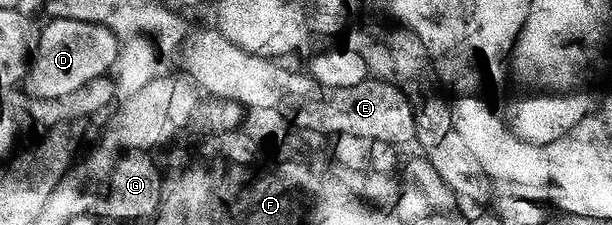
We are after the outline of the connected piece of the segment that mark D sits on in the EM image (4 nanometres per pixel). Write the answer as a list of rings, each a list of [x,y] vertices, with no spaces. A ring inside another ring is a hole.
[[[48,19],[45,24],[45,27],[41,26],[39,28],[38,38],[34,44],[34,54],[31,56],[28,70],[25,71],[22,80],[22,87],[25,87],[25,89],[29,91],[29,96],[31,96],[32,99],[62,99],[70,97],[75,91],[82,89],[90,81],[103,79],[111,72],[115,57],[118,55],[121,40],[110,29],[106,29],[102,25],[91,23],[90,21],[70,21],[69,19]]]

